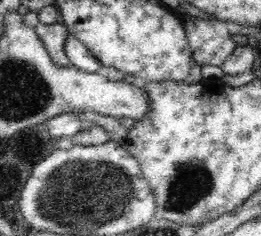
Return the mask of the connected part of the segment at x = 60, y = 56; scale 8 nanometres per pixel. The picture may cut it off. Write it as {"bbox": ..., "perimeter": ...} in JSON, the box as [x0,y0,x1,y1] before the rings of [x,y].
{"bbox":[34,23,71,68],"perimeter":[[[39,23],[34,26],[34,29],[43,45],[46,46],[53,64],[56,64],[58,68],[68,68],[68,66],[71,66],[70,60],[65,52],[66,40],[70,36],[66,27],[58,23],[52,25]]]}

